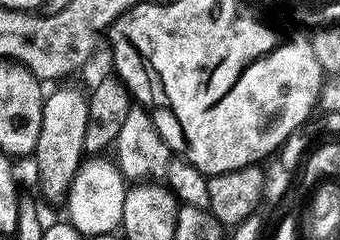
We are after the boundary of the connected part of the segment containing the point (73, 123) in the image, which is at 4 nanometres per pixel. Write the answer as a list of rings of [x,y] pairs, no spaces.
[[[75,88],[51,91],[44,99],[41,133],[35,145],[33,161],[37,168],[42,196],[49,202],[62,203],[74,176],[85,158],[85,130],[88,120],[88,97]]]

